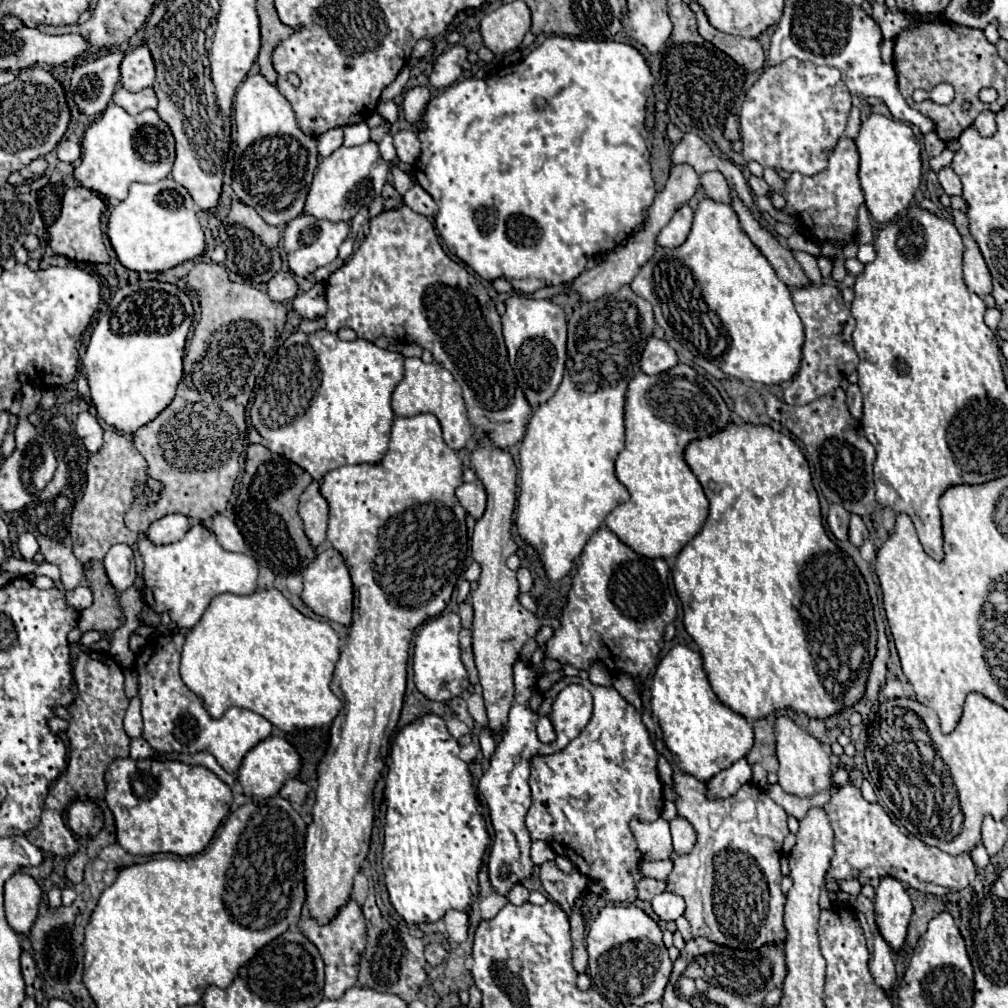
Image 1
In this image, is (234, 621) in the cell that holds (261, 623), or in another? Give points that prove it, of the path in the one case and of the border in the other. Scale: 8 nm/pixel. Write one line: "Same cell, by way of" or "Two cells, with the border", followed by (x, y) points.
Same cell, by way of (257, 637)

